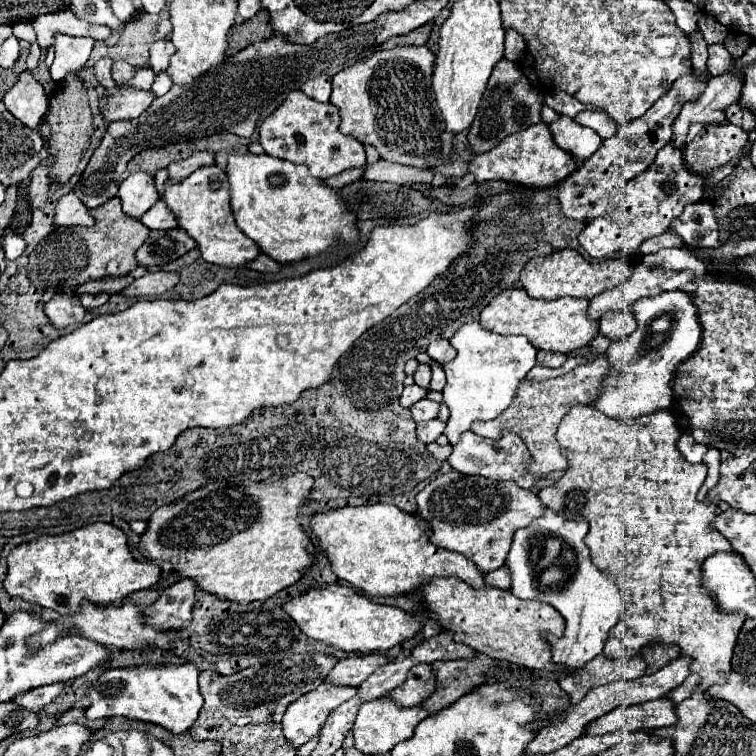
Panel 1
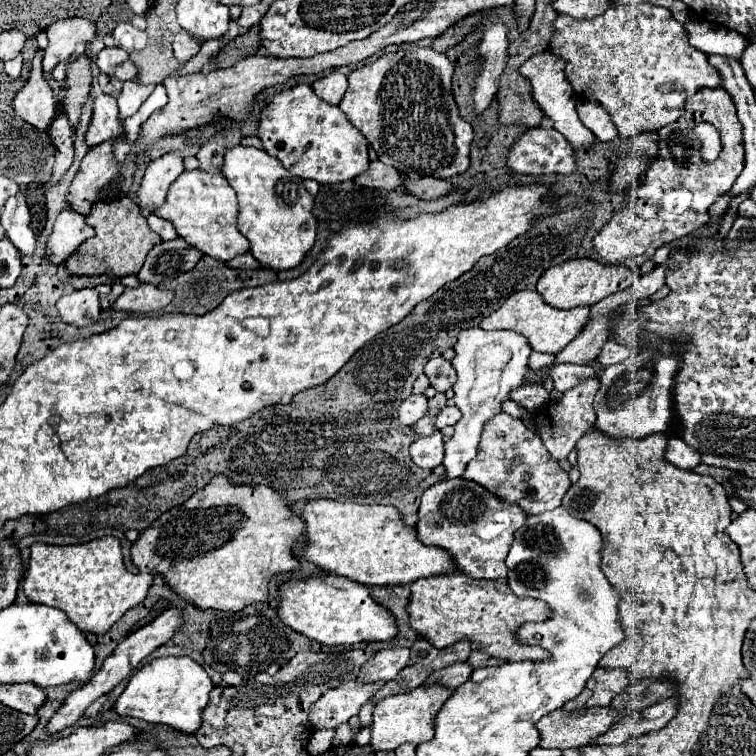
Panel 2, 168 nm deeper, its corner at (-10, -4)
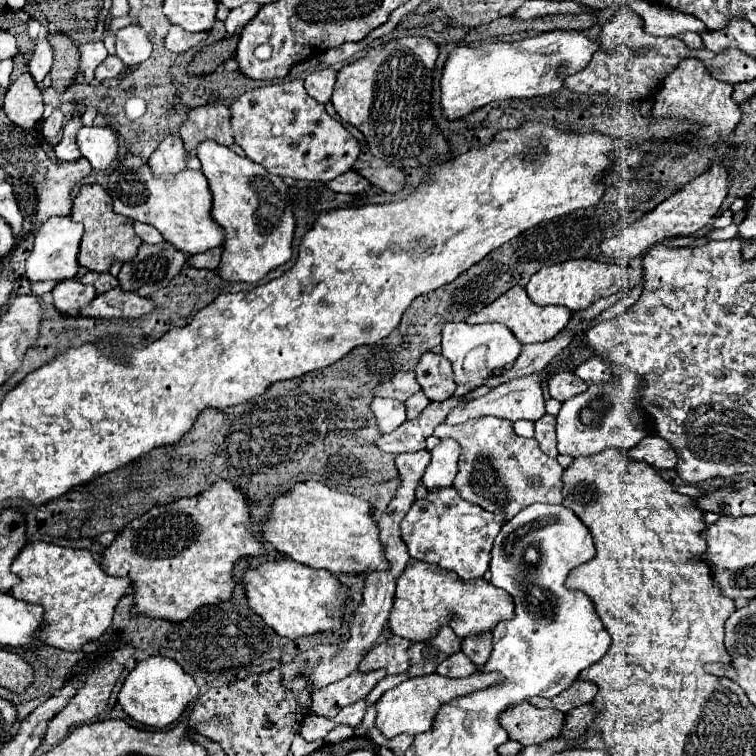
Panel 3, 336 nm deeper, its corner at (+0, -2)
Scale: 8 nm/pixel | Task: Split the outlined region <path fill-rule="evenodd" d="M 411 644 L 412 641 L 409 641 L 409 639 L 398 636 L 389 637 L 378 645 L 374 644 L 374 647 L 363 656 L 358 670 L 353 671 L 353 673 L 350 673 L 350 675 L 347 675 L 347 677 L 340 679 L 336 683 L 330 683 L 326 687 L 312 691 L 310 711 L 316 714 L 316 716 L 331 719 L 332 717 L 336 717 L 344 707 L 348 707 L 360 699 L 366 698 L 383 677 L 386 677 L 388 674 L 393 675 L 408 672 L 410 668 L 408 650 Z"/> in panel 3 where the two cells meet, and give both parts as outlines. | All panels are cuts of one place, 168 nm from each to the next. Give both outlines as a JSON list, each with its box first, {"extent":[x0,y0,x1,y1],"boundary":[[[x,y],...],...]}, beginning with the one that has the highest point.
[{"extent":[358,636,412,674],"boundary":[[[392,636],[374,647],[363,656],[358,671],[369,673],[376,669],[387,670],[387,674],[408,672],[410,659],[408,650],[412,641],[403,637]]]},{"extent":[310,669,387,719],"boundary":[[[376,669],[369,673],[353,671],[336,683],[330,683],[326,687],[313,690],[310,711],[316,716],[328,719],[336,717],[344,707],[366,698],[377,686],[377,683],[387,675],[387,670],[384,669]]]}]

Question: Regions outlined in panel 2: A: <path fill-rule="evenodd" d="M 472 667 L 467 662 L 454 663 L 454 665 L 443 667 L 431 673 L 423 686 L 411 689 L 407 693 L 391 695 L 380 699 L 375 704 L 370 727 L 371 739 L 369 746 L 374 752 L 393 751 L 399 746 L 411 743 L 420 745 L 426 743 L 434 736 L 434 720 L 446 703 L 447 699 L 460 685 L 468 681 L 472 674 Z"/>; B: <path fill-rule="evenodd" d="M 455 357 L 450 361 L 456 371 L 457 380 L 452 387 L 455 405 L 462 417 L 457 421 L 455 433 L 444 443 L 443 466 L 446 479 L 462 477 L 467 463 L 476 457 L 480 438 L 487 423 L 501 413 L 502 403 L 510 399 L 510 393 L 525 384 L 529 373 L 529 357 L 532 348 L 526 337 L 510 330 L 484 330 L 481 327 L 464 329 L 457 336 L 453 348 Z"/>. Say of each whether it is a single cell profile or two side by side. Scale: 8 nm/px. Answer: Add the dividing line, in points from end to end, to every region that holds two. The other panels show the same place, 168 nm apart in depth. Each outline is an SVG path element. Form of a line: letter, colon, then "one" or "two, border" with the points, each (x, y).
A: two, border (422, 686), (439, 684), (452, 691)
B: one

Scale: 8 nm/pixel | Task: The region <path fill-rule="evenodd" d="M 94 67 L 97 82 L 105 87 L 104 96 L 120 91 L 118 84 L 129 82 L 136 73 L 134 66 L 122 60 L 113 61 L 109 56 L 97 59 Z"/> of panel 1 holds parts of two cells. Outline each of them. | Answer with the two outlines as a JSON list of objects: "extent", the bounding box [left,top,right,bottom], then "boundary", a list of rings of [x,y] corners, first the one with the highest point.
[{"extent":[94,56,120,96],"boundary":[[[109,56],[101,57],[94,64],[94,74],[97,82],[105,87],[104,96],[110,96],[120,91],[118,84],[111,78],[111,66],[114,61]]]},{"extent":[111,60,136,84],"boundary":[[[117,60],[112,63],[111,78],[114,79],[117,84],[129,82],[129,80],[135,76],[135,73],[136,70],[134,66],[131,66],[125,61]]]}]

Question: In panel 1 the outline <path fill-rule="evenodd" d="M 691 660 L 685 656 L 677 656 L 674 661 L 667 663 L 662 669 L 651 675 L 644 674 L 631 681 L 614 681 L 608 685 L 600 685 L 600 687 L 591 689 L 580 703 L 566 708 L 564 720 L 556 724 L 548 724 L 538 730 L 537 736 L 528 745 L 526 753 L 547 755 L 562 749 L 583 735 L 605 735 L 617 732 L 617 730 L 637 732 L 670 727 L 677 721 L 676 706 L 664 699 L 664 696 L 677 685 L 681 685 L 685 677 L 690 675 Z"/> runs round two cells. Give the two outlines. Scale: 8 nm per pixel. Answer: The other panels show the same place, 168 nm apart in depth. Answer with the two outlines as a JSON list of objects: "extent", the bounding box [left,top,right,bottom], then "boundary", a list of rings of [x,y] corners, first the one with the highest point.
[{"extent":[526,656,691,755],"boundary":[[[677,656],[674,661],[667,663],[662,669],[651,675],[644,674],[642,677],[631,681],[614,681],[608,685],[600,685],[600,687],[591,689],[580,703],[566,708],[564,720],[556,724],[548,724],[548,726],[538,730],[537,736],[528,745],[526,753],[530,755],[553,753],[553,751],[562,749],[577,737],[583,736],[585,727],[590,721],[599,719],[615,707],[646,703],[647,701],[654,701],[654,699],[664,698],[665,694],[675,689],[677,685],[681,685],[685,677],[690,675],[689,665],[691,660],[691,658],[685,656]]]},{"extent":[583,698,677,735],"boundary":[[[664,698],[615,707],[599,719],[590,721],[583,735],[605,735],[617,732],[617,730],[637,732],[670,727],[677,721],[675,708],[673,703]]]}]

